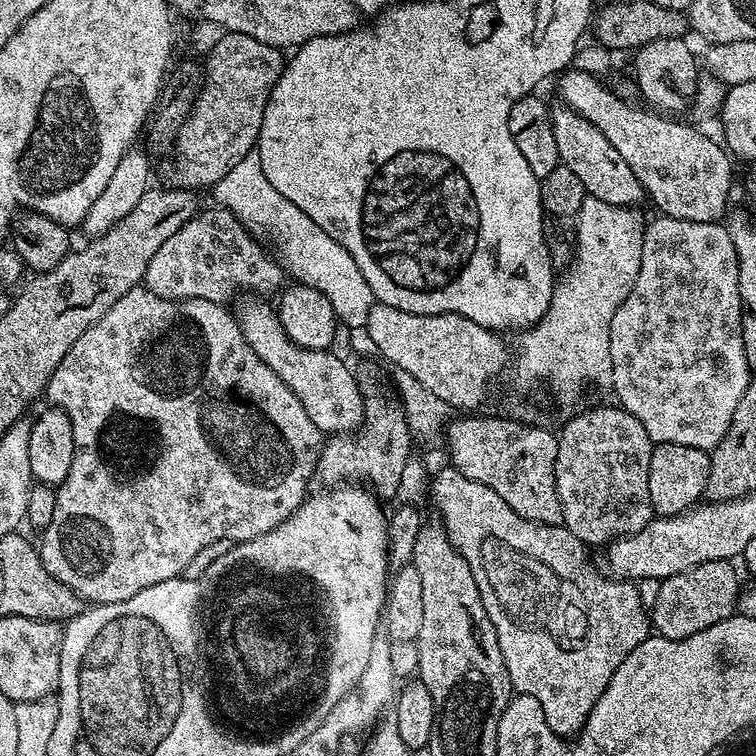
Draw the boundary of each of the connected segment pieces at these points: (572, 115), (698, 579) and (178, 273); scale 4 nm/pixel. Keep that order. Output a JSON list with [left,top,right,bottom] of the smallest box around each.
[[552,106,645,208],[650,560,742,640],[143,207,285,304]]

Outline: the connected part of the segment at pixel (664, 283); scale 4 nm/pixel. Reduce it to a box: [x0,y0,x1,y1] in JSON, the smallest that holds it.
[610,214,750,453]

